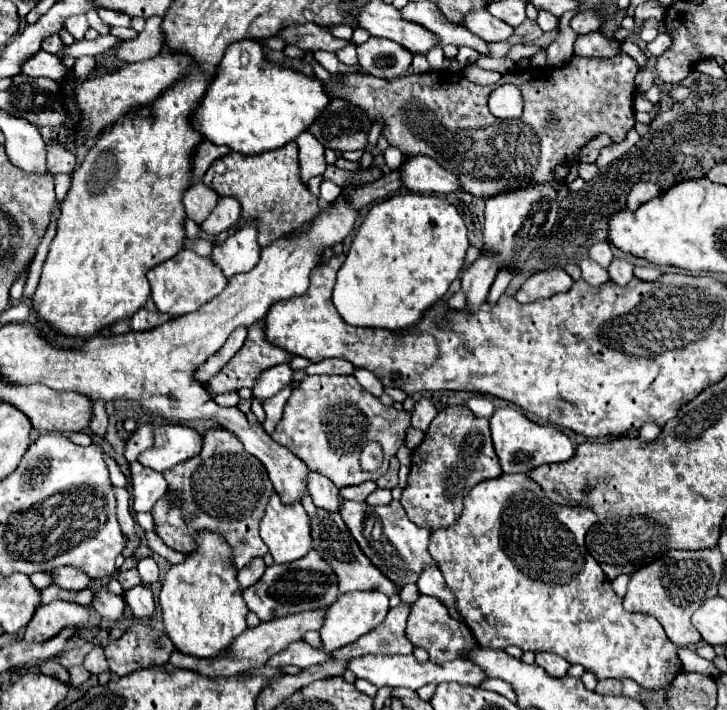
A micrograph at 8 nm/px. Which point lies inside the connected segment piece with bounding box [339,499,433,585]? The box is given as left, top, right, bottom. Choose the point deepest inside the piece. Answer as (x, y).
(398, 547)

